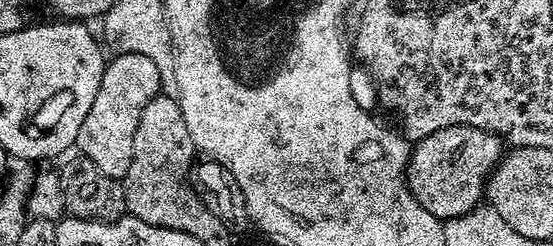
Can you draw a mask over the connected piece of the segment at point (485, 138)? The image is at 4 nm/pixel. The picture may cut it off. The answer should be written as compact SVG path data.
M467 124L441 128L417 141L408 183L428 214L443 222L460 218L483 203L486 182L503 155L503 141L491 132Z

